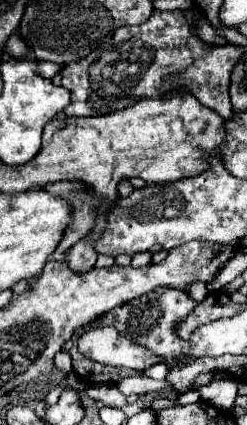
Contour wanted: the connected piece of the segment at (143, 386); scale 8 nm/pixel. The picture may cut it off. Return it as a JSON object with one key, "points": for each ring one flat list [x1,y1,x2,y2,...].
{"points":[[141,376,124,378,121,381,123,381,123,394,125,396,155,392,170,385,166,379,154,380]]}

